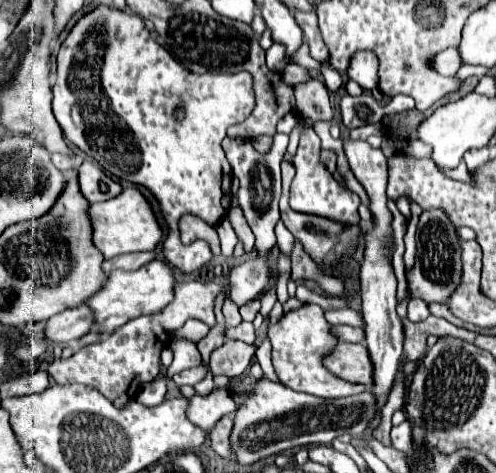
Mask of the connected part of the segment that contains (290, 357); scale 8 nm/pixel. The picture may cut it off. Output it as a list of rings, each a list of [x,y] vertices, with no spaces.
[[[309,307],[285,313],[276,324],[268,324],[268,340],[272,344],[272,366],[276,370],[278,380],[284,386],[296,392],[306,392],[326,400],[356,396],[366,390],[364,384],[340,380],[322,366],[324,352],[330,352],[338,342],[332,336],[330,328],[332,326],[324,320],[324,310],[309,310]]]

